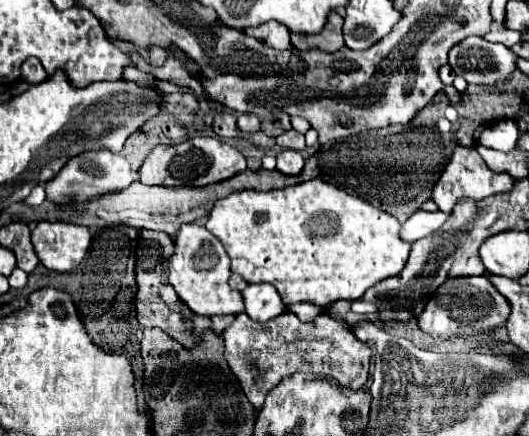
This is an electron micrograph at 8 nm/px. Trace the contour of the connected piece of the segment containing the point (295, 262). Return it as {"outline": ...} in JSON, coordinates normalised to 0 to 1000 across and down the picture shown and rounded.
{"outline":[[[601,411],[503,443],[473,433],[412,456],[397,484],[389,525],[397,525],[423,557],[442,626],[457,631],[469,649],[518,654],[541,700],[590,690],[620,704],[643,686],[681,686],[703,654],[752,631],[775,580],[775,557],[760,553],[752,539],[752,502],[715,484],[681,452],[665,452],[654,438]]]}

